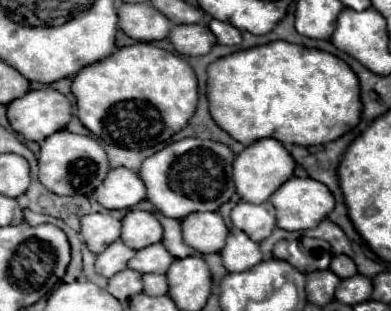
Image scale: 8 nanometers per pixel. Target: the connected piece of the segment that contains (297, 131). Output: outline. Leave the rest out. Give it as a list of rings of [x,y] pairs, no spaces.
[[[283,40],[209,64],[207,98],[213,120],[245,146],[267,136],[283,144],[325,144],[355,128],[361,116],[357,76],[341,58]]]

